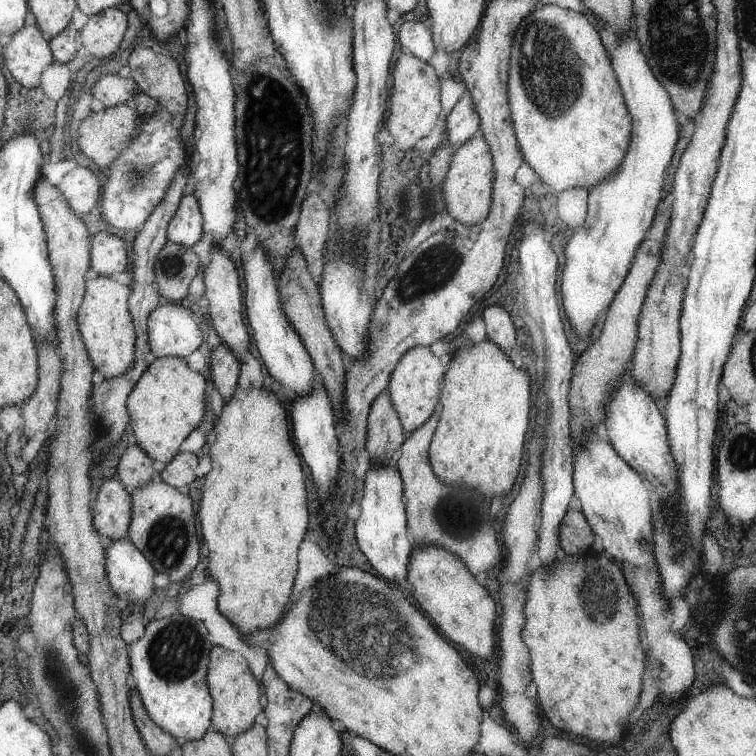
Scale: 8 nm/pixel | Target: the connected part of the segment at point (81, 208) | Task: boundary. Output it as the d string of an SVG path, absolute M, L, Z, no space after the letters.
M74 166L58 182L58 188L65 193L66 200L74 212L90 217L90 210L98 205L102 198L102 184L88 167Z

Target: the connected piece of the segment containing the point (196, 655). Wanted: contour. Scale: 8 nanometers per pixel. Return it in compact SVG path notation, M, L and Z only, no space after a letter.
M180 613L151 620L144 636L130 645L132 682L146 712L166 732L188 742L202 740L210 728L212 696L206 674L211 650L204 623Z

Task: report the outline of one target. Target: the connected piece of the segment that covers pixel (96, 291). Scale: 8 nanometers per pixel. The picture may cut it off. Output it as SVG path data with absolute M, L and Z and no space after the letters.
M93 275L86 285L84 302L77 312L77 321L85 347L98 372L105 379L122 376L136 362L137 331L136 325L133 323L133 315L128 312L128 298L130 298L128 286L122 286L116 280L106 278L106 276Z

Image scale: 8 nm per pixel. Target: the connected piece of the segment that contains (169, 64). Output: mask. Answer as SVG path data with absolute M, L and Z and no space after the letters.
M134 48L126 64L130 66L130 78L135 82L139 92L142 91L150 98L154 98L170 114L185 116L186 108L188 108L188 92L186 82L180 74L180 66L174 58L158 54L151 48Z

